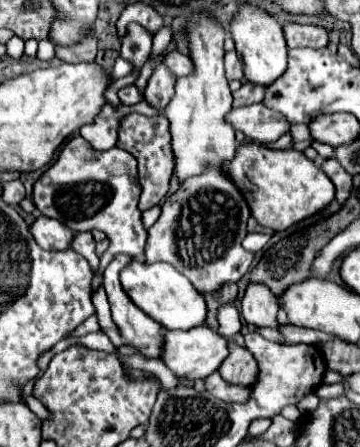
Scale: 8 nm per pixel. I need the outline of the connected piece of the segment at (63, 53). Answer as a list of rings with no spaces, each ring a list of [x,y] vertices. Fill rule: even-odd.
[[[88,31],[88,39],[82,39],[78,45],[72,47],[56,47],[56,59],[68,61],[68,63],[80,63],[80,61],[94,61],[98,49],[98,37],[92,31]]]

